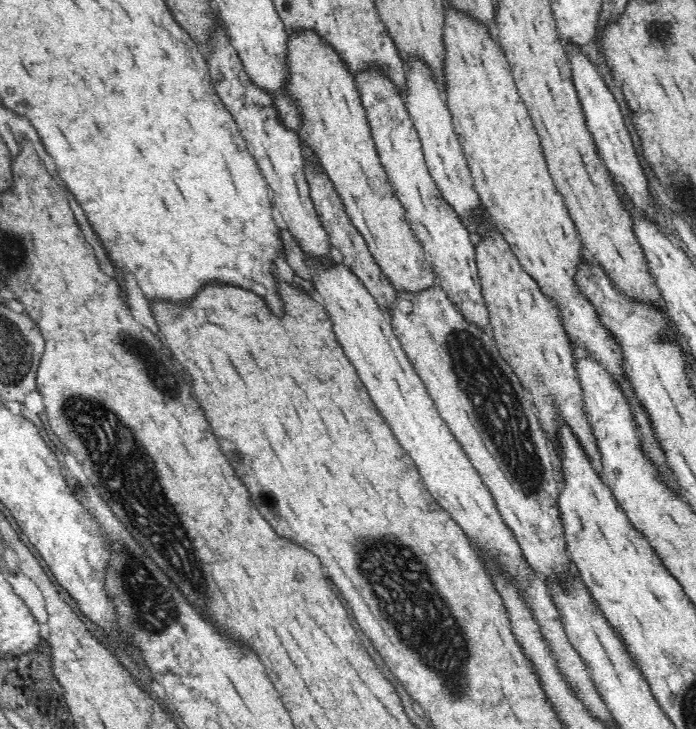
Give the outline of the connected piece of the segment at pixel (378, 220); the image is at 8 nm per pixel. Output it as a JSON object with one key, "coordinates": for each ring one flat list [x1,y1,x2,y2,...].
{"coordinates":[[292,30,289,32,289,40,286,45,288,45,288,56,286,57,288,57,290,76,282,91,294,99,294,103,298,105,298,109,302,113,302,124,298,128,298,136,304,144,308,143,306,148,312,149,314,155,318,157,320,165,342,199,351,223,364,237,376,265,386,275,386,279,390,281,396,292,420,292,424,288,434,286,433,265,429,262,424,248,410,228,405,217,404,207,397,199,387,172,379,159,354,76,348,72,348,67,338,53,313,30]]}

